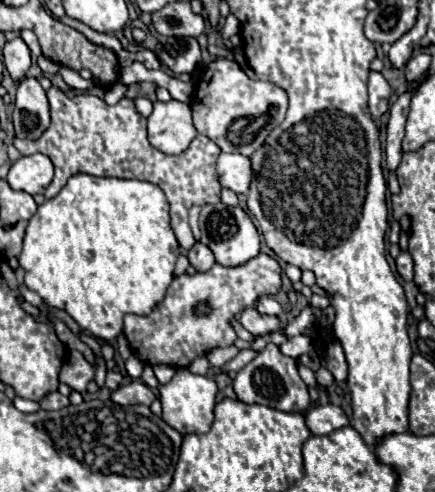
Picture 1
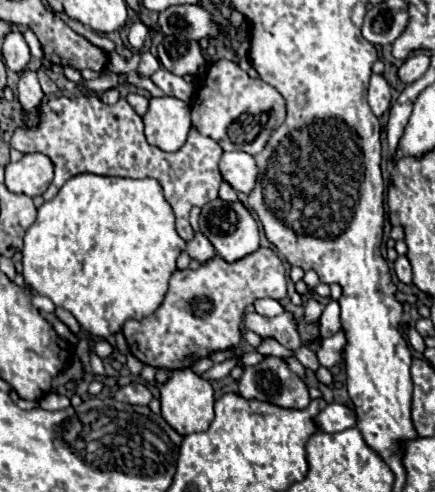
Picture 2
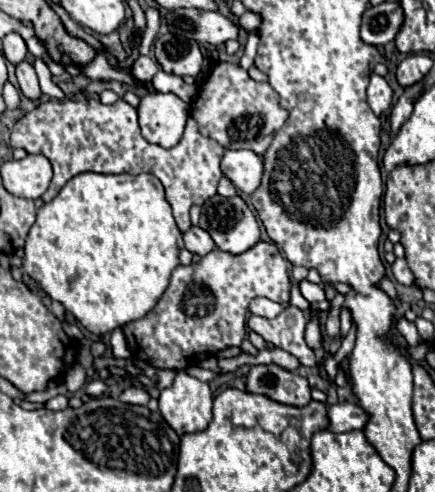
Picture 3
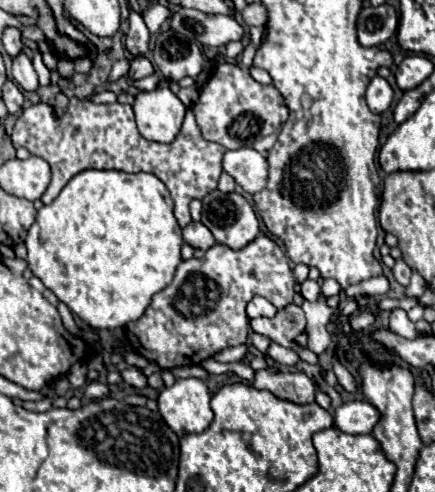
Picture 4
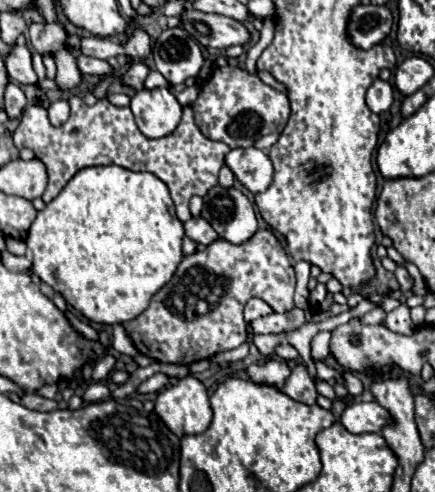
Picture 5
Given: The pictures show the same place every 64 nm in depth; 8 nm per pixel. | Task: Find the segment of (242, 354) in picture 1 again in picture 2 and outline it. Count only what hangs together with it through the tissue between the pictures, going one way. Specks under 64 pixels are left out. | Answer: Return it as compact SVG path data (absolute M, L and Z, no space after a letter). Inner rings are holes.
M274 339L265 340L258 348L255 348L254 350L264 355L273 355L277 357L287 358L290 356L294 356L291 350L284 348L284 346L282 346Z

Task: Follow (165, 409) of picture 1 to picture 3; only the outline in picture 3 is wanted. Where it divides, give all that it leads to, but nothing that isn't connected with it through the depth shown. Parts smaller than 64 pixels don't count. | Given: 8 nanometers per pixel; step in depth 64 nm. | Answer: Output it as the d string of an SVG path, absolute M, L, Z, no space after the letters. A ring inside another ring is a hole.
M178 372L174 384L160 392L160 414L178 436L202 432L212 420L212 392L206 382Z

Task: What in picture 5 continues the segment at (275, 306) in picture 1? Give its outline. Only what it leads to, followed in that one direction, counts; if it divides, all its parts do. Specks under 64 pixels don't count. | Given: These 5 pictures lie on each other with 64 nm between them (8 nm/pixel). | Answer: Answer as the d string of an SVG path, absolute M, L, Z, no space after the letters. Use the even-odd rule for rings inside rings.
M250 298L248 302L246 302L246 306L244 306L244 320L246 320L246 324L250 324L252 320L256 320L256 318L260 318L260 316L266 316L266 314L270 314L272 312L272 308L264 302L264 300L260 300L260 298Z

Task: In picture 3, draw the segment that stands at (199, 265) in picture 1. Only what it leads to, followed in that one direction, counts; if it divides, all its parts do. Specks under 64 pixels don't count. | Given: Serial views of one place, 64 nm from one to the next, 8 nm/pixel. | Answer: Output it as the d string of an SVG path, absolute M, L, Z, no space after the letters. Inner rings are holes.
M192 226L188 232L182 234L184 236L184 244L192 254L198 256L206 256L210 250L216 248L214 240L208 236L208 232L204 232L200 226Z

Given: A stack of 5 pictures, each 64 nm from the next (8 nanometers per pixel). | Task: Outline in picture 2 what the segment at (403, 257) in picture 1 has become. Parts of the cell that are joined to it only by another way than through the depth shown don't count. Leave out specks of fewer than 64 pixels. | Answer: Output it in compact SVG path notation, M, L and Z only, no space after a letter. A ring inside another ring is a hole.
M398 256L398 260L394 262L394 272L400 282L412 284L412 268L410 268L410 262L406 256Z

